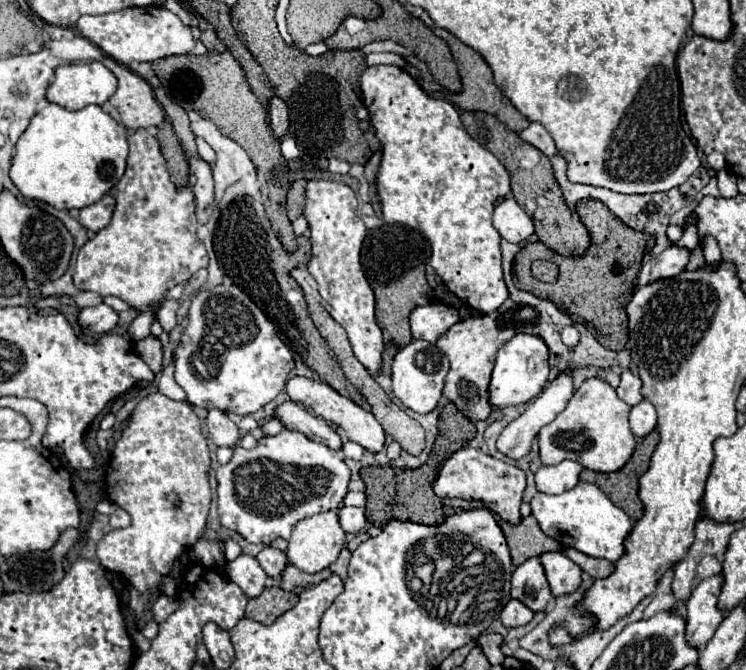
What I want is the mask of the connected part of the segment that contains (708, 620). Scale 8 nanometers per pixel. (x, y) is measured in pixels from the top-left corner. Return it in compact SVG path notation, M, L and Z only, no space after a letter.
M713 575L709 579L703 579L687 599L685 639L687 645L695 649L703 649L707 645L707 641L713 637L715 629L725 617L717 609L717 597L721 585L723 585L723 575Z

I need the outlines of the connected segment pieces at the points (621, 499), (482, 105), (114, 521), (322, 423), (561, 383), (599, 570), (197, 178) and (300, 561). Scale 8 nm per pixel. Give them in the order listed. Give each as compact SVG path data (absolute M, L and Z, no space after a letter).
M651 431L645 435L635 447L629 463L625 463L615 473L595 473L583 469L579 479L587 483L595 483L619 509L623 509L633 521L643 515L643 503L637 499L639 477L649 469L651 455L659 443L659 433Z
M447 33L447 45L449 45L449 49L451 49L451 53L453 53L453 59L455 59L455 63L457 63L457 67L459 67L459 75L461 75L461 81L463 81L463 89L461 89L461 93L453 93L453 95L449 95L449 101L451 103L455 103L459 109L465 109L465 111L485 111L485 113L491 113L491 115L495 115L497 119L501 119L511 131L515 131L515 133L519 133L519 131L523 131L527 125L529 125L529 121L509 103L507 105L507 101L503 103L503 93L497 89L497 85L495 85L495 81L493 81L493 73L491 73L491 69L489 69L489 65L483 61L483 57L477 53L477 51L473 51L471 47L467 47L465 43L461 43L455 35L451 35L451 33Z
M117 507L115 513L111 515L111 521L109 521L109 523L111 523L111 527L115 527L115 529L117 529L117 527L127 527L127 525L131 523L131 517L129 517L127 511L123 511L121 507Z
M283 401L281 405L277 405L275 417L289 431L299 431L305 437L309 437L311 441L325 443L329 449L341 449L341 439L339 439L337 431L333 431L325 419L307 413L305 407L295 401Z
M561 371L561 373L555 377L555 381L551 381L551 383L531 401L531 405L523 411L523 415L519 415L515 421L511 421L511 423L503 429L503 433L501 433L499 439L497 439L497 449L499 449L503 455L507 455L509 459L521 459L521 457L525 457L525 455L531 451L531 443L533 443L535 435L539 433L539 429L541 429L543 425L551 423L551 421L555 419L555 415L565 409L565 405L569 403L569 399L571 399L573 393L575 393L575 389L573 389L573 375L571 375L571 371Z
M567 547L563 549L563 553L581 567L581 571L589 573L593 579L603 579L607 577L611 571L613 571L613 565L607 561L607 559L595 559L595 557L589 557L589 555L583 555L581 551L575 551L573 547Z
M189 159L193 167L193 187L197 195L197 203L201 209L213 205L215 201L215 183L211 175L211 167L203 159Z
M327 511L327 513L317 513L313 517L307 517L295 525L285 555L287 561L297 569L301 569L303 573L317 573L329 567L337 559L343 547L345 547L345 531L339 525L337 511Z

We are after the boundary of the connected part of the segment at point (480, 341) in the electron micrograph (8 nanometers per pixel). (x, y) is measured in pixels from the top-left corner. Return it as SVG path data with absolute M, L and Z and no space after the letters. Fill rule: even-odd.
M487 313L479 317L469 317L465 321L455 323L445 335L437 339L437 347L447 355L449 359L449 371L445 377L445 387L443 395L457 405L457 409L467 415L471 421L475 419L487 419L491 415L491 405L489 405L489 379L491 371L495 365L495 355L497 351L517 333L515 327L503 325L501 323L501 313Z

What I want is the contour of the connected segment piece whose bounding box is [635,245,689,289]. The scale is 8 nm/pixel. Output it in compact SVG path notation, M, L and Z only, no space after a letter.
M671 245L669 249L665 249L663 253L659 253L657 257L653 257L651 261L647 261L643 265L643 269L637 277L635 289L645 287L647 283L653 283L653 281L659 281L659 279L679 275L685 269L687 261L689 261L689 251Z

